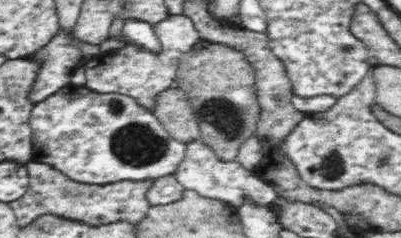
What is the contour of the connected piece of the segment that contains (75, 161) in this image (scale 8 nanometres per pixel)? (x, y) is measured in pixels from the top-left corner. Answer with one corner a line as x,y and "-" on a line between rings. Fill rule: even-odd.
66,85
50,99
34,105
30,115
34,163
48,163
68,179
92,185
154,181
176,175
186,143
172,137
162,121
128,95
102,95
78,85

